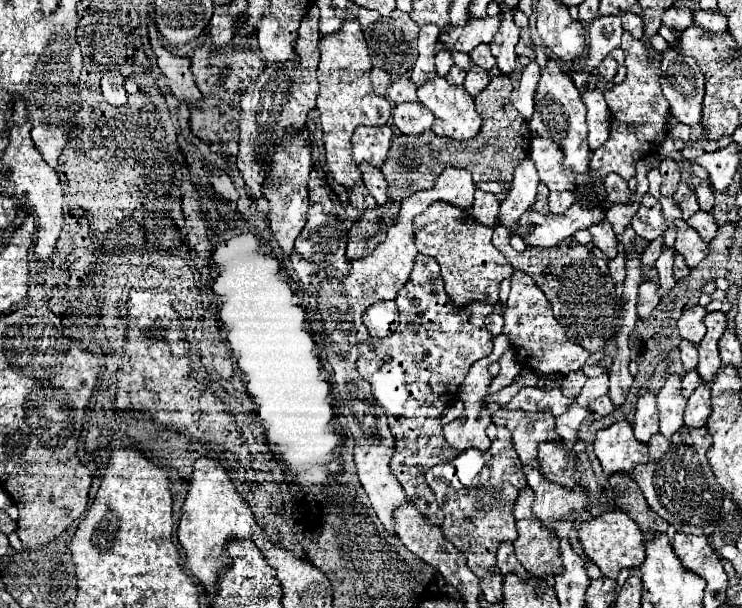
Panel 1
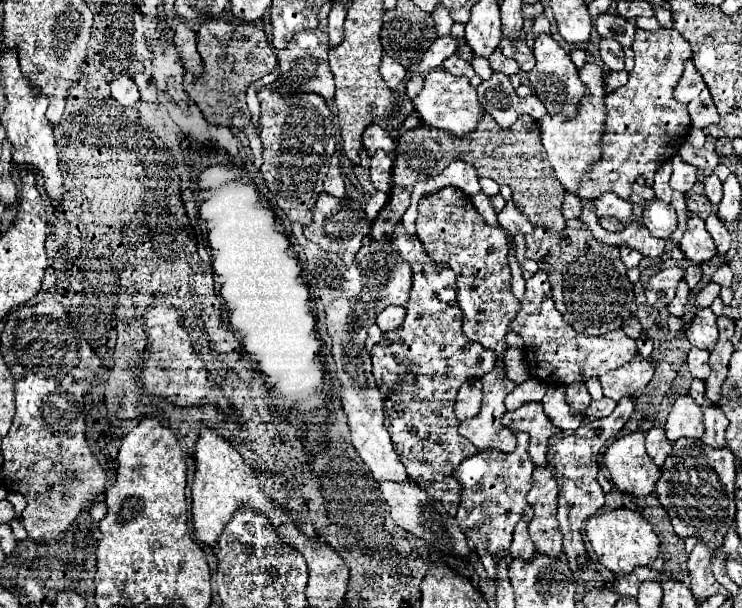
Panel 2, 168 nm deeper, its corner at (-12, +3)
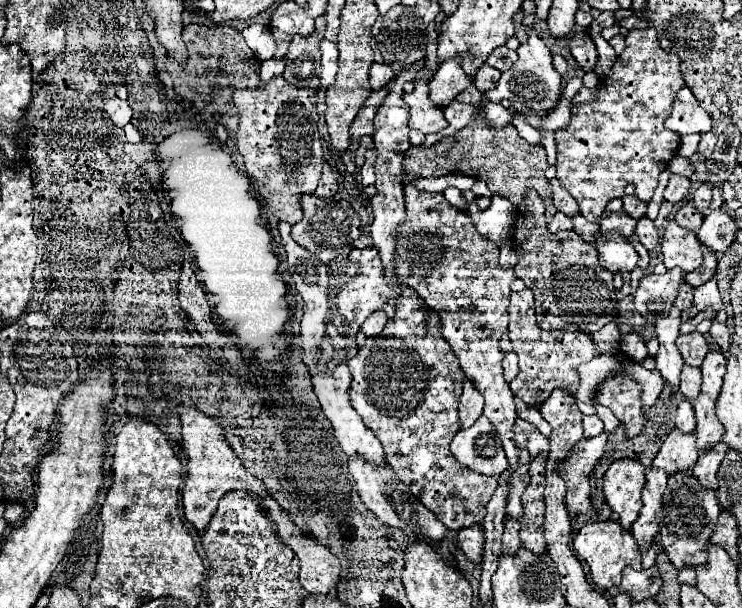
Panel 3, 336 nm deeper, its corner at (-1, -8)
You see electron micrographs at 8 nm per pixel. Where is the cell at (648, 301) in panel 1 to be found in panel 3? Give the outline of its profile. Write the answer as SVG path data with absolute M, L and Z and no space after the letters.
M671 269L665 275L647 275L639 281L635 291L635 309L649 323L655 323L661 315L667 315L675 297L677 287L683 281L681 269Z

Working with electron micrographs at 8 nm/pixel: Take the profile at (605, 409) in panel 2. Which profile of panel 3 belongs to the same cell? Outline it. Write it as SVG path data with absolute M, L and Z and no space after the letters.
M589 415L583 419L583 429L585 429L585 437L595 437L603 431L603 421L597 415Z

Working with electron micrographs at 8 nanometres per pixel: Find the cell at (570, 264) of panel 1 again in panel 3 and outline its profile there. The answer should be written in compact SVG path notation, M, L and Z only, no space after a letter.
M529 191L517 207L513 249L517 249L515 273L535 295L537 323L541 329L563 329L579 333L595 333L617 317L617 289L613 287L613 273L605 271L593 245L585 243L573 230L556 234L549 232L544 220L545 204Z

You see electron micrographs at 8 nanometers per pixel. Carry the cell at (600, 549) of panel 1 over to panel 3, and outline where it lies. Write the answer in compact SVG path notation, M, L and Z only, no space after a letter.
M597 521L597 523L585 523L577 537L573 539L573 549L577 551L579 559L583 559L589 565L591 579L601 589L611 589L621 583L621 573L625 567L641 569L641 549L635 541L635 537L621 527L619 521Z

